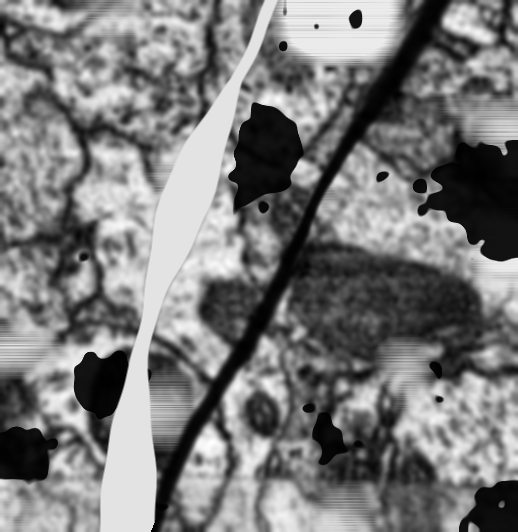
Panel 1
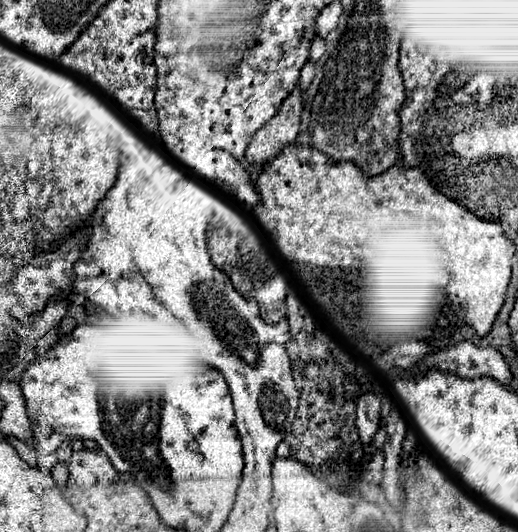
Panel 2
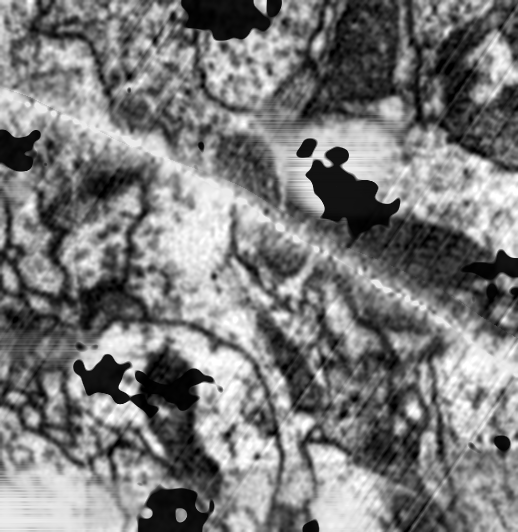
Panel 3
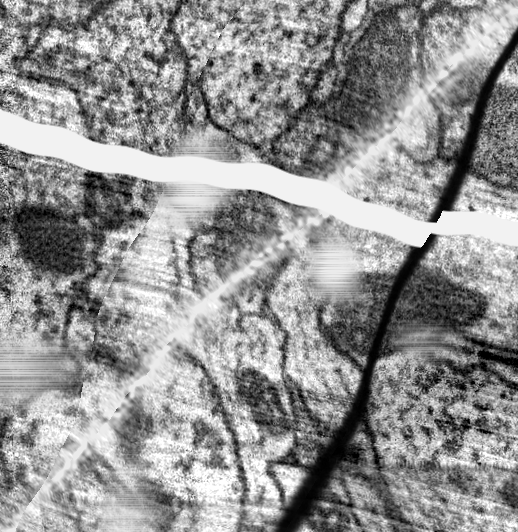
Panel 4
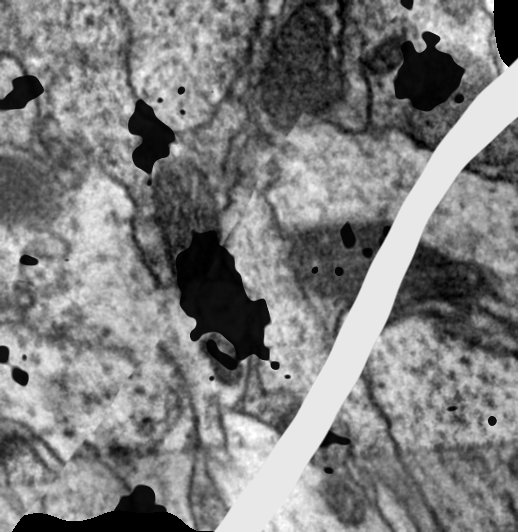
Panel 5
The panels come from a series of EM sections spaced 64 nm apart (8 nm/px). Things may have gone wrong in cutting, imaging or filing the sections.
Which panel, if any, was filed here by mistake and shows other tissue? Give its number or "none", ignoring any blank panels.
none

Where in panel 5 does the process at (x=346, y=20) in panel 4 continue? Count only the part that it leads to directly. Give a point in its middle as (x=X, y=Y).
(x=275, y=4)

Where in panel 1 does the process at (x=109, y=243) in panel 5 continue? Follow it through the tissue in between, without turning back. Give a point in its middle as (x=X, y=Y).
(x=180, y=282)

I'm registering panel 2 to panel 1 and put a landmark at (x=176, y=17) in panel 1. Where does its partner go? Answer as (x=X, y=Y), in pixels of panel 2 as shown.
(x=133, y=40)

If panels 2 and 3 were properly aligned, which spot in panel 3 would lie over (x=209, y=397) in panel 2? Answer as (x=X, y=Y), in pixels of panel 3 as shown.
(x=243, y=390)

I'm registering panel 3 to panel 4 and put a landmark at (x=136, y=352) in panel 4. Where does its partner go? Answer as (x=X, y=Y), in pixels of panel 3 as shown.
(x=183, y=319)

